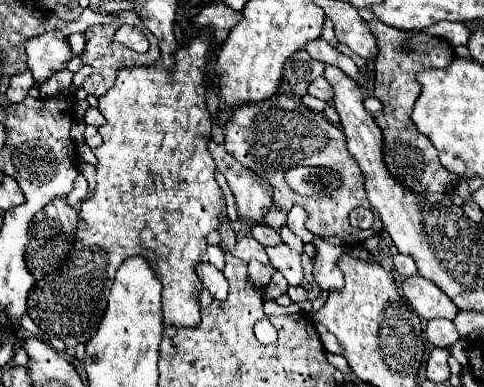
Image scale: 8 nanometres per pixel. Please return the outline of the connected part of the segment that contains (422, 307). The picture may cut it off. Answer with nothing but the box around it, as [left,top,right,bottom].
[402,274,458,320]

